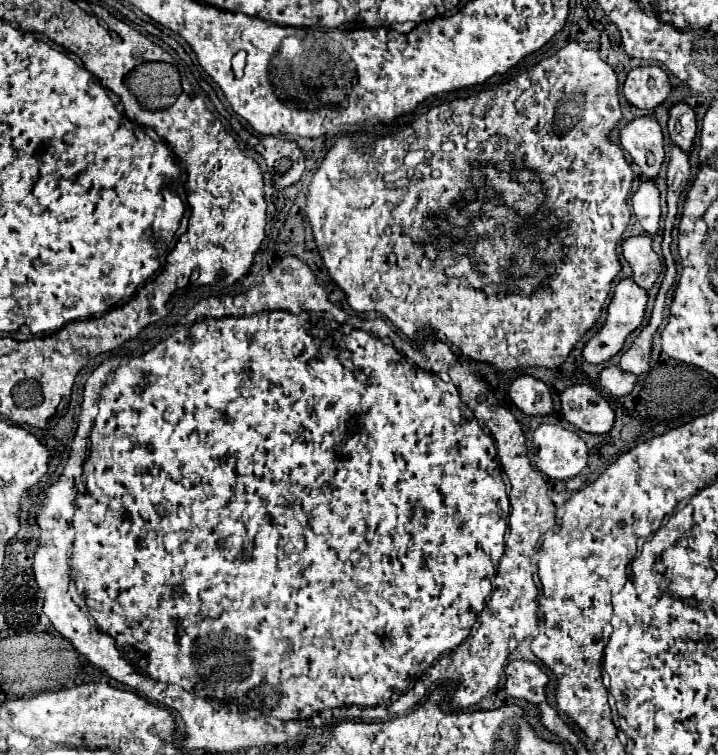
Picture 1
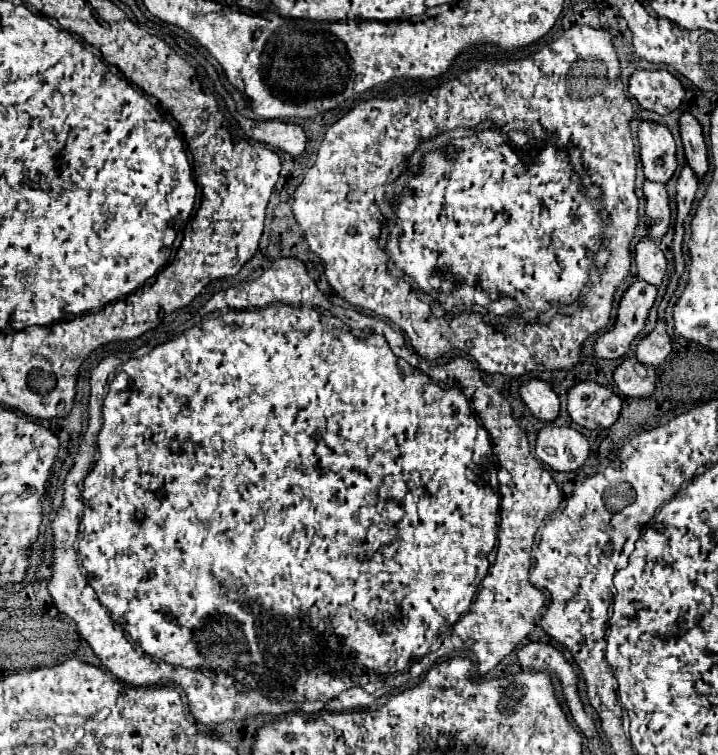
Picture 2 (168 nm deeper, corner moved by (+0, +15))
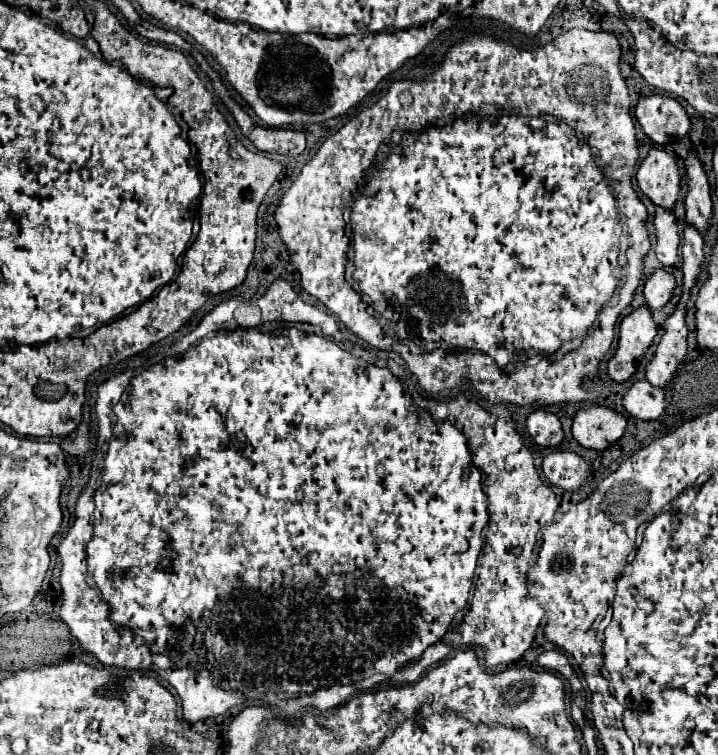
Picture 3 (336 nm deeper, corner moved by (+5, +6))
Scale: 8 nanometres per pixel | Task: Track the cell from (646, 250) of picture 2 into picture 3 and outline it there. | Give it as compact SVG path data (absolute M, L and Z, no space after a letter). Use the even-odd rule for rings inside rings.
M656 269L644 283L644 297L650 309L662 309L670 299L676 287L674 275L664 269Z

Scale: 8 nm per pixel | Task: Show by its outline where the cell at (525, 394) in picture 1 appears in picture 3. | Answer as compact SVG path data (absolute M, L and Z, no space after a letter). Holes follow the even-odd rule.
M542 409L532 411L528 415L528 433L540 447L560 447L564 441L564 433L556 415L546 413Z

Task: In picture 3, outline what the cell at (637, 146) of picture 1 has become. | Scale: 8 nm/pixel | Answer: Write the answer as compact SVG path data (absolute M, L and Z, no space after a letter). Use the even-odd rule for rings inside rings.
M652 147L638 169L638 187L658 207L674 211L680 193L680 171L672 155L660 147Z

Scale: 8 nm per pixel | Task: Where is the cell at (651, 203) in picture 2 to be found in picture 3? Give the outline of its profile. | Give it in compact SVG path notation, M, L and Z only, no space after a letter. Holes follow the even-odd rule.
M656 209L654 229L656 229L656 257L658 257L658 261L664 267L676 267L678 245L680 245L676 217L672 213L666 213L664 209Z

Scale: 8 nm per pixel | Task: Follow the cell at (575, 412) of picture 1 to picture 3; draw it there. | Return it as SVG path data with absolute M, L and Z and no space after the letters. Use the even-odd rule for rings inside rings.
M590 407L576 413L572 423L574 439L594 451L604 451L616 445L626 431L626 417L608 407Z

